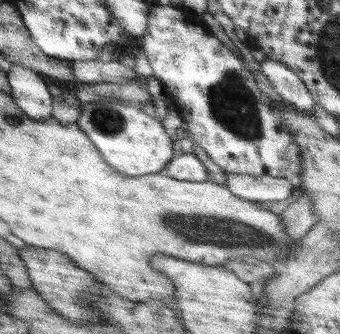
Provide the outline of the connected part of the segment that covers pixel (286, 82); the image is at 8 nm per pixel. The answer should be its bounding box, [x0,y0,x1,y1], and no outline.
[259,57,316,113]

